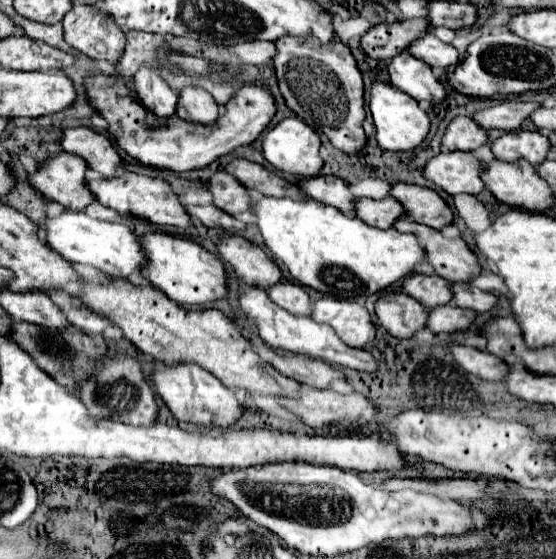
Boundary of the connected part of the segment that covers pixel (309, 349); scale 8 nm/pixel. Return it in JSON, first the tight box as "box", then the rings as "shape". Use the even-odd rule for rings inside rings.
{"box":[239,288,377,372],"shape":[[[249,288],[249,292],[241,292],[239,302],[241,302],[241,312],[257,326],[259,336],[273,348],[279,348],[279,350],[285,350],[291,354],[299,354],[299,356],[307,356],[307,358],[317,358],[317,360],[323,360],[329,364],[337,364],[337,366],[345,366],[345,368],[353,368],[353,370],[361,370],[361,372],[377,370],[377,362],[375,362],[373,354],[369,354],[367,350],[349,348],[327,324],[319,324],[313,318],[293,316],[291,312],[285,312],[281,306],[277,306],[273,300],[269,300],[267,292],[263,292],[261,288]]]}

